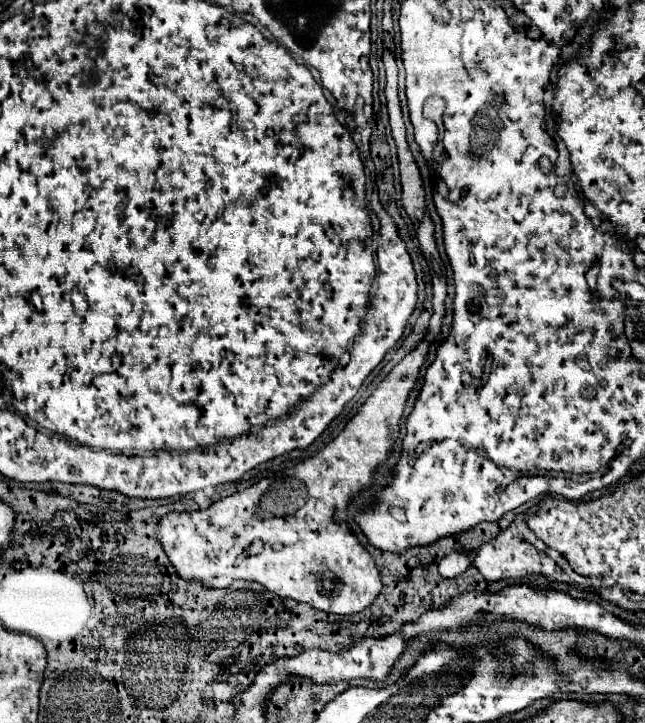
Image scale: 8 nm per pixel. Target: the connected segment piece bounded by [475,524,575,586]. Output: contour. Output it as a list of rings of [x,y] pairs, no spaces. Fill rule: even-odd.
[[[511,524],[507,530],[503,530],[497,538],[493,538],[491,542],[483,544],[477,554],[475,554],[475,568],[481,572],[481,576],[485,578],[485,582],[509,582],[509,580],[517,580],[523,582],[527,576],[537,576],[537,574],[543,574],[545,578],[549,578],[551,582],[563,582],[573,586],[575,582],[569,582],[567,580],[567,574],[557,566],[555,560],[551,560],[547,554],[543,552],[537,552],[531,544],[523,542],[519,538],[519,532],[517,532],[517,526]]]

